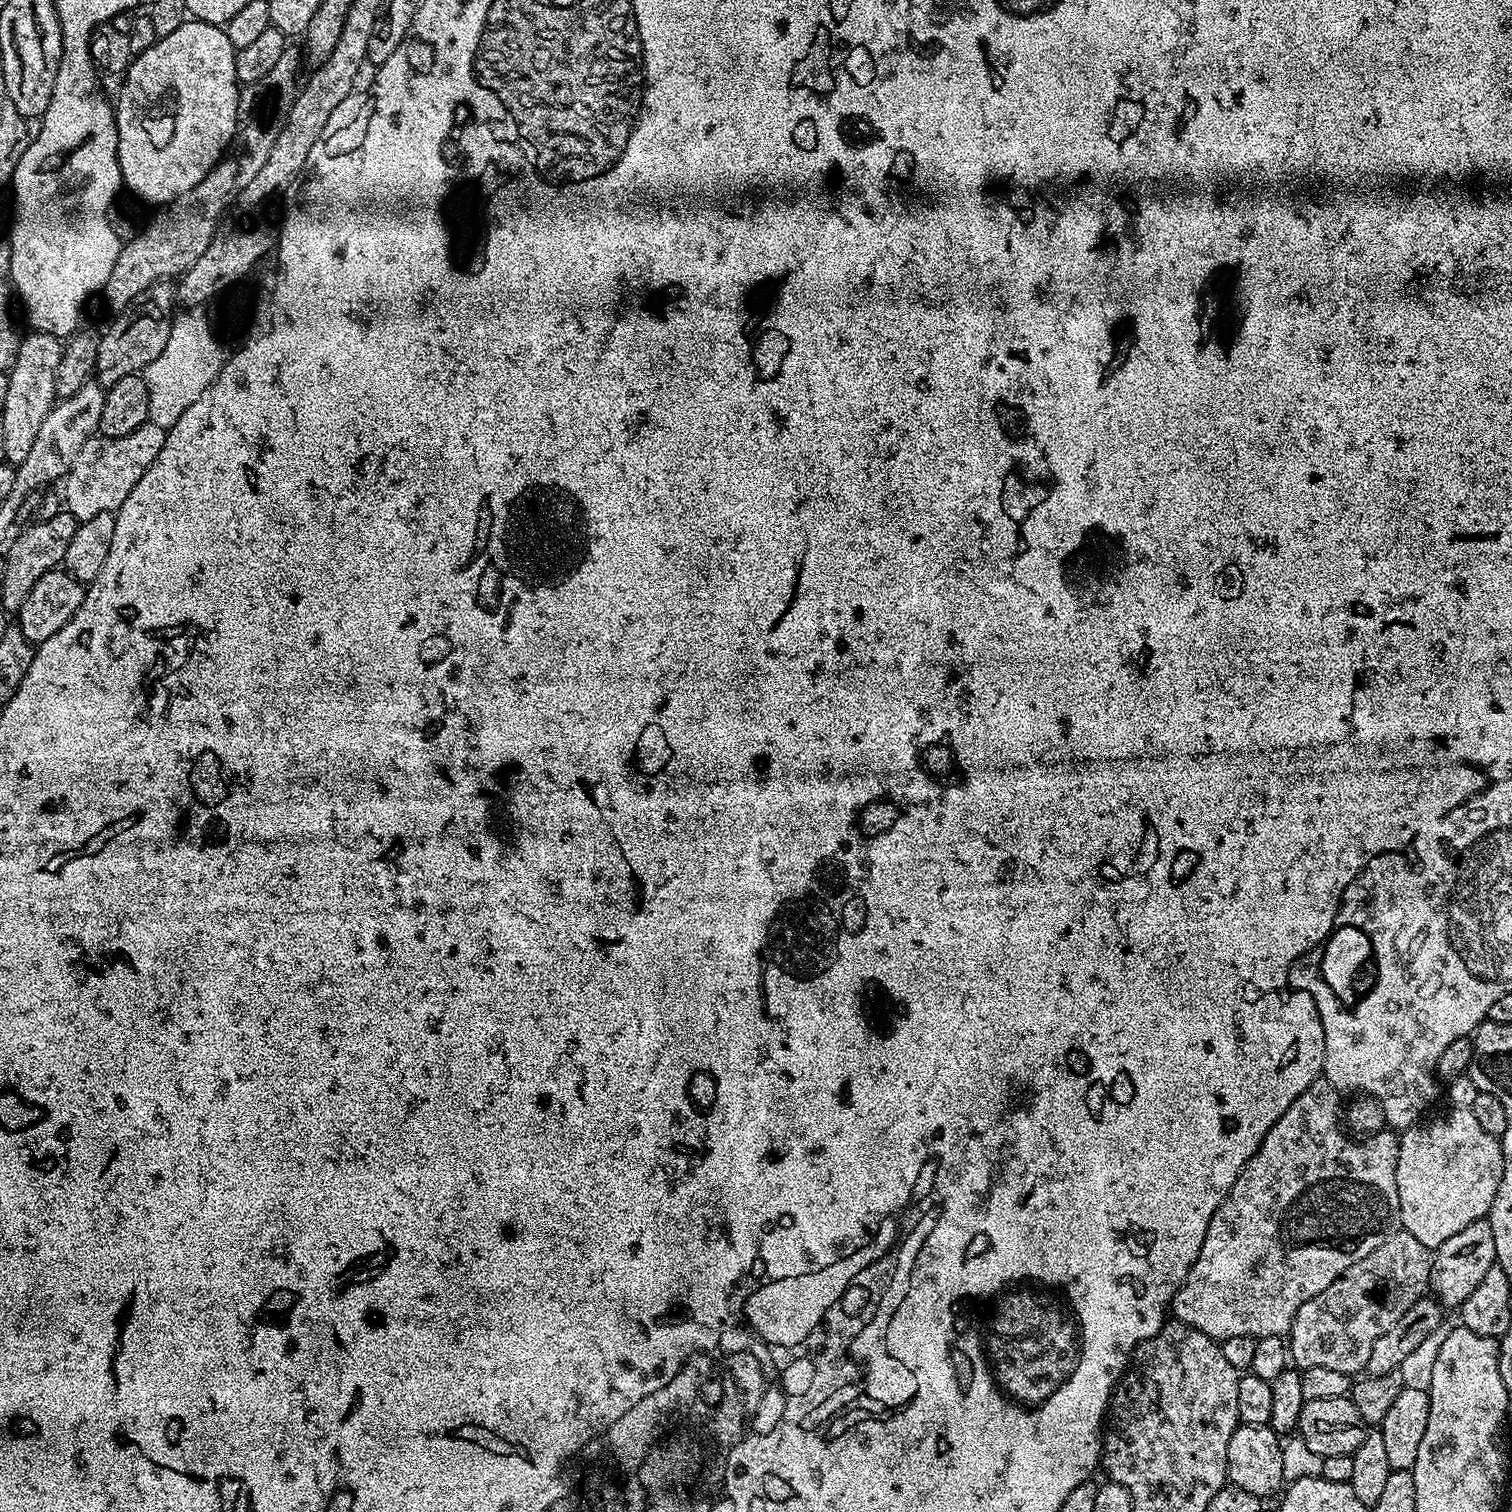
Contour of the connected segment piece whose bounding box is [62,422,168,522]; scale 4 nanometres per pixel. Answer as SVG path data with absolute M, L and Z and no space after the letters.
M151 422L138 426L138 430L125 436L97 434L90 437L62 481L63 507L78 522L94 518L94 514L114 514L122 502L130 498L130 490L138 486L138 478L142 478L156 461L167 437L166 429Z

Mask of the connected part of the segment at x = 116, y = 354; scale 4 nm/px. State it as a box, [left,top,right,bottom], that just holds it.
[94,280,178,386]

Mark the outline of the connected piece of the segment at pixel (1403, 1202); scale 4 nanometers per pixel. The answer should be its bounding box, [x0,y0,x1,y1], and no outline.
[1398,1107,1502,1250]

